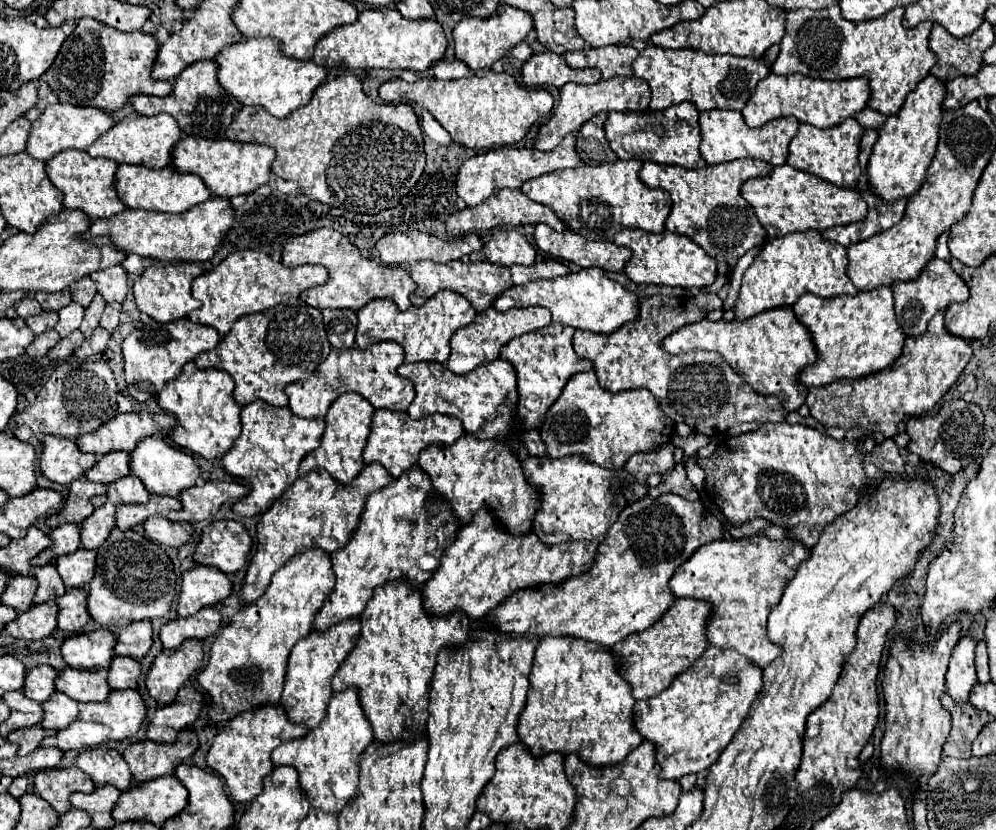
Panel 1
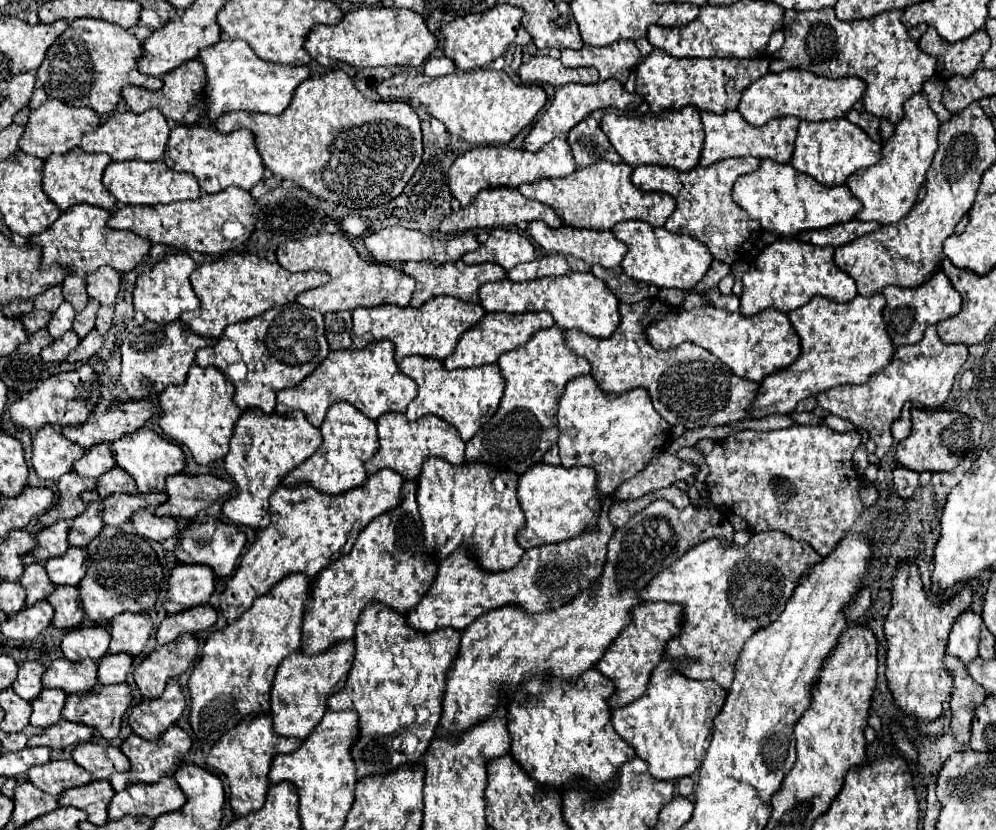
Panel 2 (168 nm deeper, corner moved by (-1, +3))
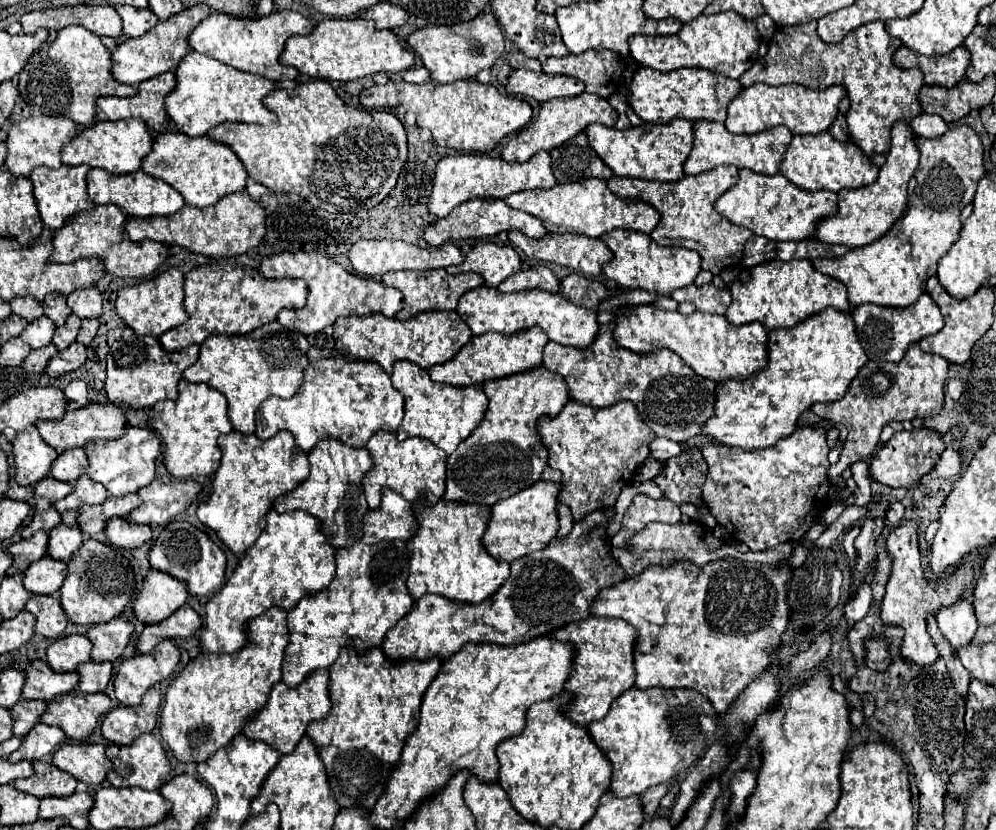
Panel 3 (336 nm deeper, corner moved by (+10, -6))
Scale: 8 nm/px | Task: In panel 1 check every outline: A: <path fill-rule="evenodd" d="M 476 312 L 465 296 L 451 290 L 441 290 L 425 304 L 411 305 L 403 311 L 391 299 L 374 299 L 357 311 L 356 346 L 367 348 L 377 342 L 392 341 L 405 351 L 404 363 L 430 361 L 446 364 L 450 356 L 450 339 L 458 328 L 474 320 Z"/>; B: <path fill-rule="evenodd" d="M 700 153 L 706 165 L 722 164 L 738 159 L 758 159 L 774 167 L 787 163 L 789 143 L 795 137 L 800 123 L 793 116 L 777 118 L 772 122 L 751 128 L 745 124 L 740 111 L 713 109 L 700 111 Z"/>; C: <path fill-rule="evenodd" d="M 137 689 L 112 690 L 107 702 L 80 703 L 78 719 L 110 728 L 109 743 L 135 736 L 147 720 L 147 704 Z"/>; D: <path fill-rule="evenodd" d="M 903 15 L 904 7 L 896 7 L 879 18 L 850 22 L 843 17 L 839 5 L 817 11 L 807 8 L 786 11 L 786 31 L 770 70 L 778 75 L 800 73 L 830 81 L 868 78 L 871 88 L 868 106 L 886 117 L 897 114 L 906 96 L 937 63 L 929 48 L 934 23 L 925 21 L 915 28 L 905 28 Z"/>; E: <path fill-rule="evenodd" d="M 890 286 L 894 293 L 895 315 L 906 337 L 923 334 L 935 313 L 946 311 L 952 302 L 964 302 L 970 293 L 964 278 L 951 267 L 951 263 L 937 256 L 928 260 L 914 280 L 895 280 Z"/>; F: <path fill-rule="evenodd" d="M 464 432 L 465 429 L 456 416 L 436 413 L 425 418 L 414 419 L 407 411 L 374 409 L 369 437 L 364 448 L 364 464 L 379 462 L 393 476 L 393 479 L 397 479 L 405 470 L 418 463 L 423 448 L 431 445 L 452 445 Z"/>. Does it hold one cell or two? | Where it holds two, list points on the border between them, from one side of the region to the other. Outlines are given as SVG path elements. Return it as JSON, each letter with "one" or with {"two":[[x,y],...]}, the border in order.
{"A":"one","B":"one","C":"one","D":"one","E":"one","F":"one"}

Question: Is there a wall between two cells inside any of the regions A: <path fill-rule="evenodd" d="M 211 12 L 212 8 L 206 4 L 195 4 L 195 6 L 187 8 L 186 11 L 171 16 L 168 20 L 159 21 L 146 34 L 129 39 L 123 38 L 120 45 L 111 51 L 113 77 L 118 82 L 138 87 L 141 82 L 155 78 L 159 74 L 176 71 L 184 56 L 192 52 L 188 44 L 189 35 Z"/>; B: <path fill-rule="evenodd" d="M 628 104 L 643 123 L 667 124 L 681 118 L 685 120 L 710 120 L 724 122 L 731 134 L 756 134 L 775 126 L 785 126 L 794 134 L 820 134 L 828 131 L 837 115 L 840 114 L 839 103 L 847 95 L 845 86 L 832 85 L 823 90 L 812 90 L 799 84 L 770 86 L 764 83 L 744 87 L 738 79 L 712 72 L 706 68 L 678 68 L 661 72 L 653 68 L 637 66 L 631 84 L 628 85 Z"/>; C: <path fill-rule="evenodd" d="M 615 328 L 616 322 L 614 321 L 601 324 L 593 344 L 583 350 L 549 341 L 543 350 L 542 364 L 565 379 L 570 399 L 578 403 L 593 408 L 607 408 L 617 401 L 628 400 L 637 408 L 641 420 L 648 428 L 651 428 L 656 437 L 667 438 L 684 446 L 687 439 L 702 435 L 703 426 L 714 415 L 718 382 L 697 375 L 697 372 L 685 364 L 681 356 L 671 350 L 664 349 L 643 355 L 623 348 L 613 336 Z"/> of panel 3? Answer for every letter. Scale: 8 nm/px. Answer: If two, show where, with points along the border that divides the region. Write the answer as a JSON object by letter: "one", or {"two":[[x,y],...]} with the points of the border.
{"A":"one","B":{"two":[[743,86],[726,107],[724,121]]},"C":"one"}

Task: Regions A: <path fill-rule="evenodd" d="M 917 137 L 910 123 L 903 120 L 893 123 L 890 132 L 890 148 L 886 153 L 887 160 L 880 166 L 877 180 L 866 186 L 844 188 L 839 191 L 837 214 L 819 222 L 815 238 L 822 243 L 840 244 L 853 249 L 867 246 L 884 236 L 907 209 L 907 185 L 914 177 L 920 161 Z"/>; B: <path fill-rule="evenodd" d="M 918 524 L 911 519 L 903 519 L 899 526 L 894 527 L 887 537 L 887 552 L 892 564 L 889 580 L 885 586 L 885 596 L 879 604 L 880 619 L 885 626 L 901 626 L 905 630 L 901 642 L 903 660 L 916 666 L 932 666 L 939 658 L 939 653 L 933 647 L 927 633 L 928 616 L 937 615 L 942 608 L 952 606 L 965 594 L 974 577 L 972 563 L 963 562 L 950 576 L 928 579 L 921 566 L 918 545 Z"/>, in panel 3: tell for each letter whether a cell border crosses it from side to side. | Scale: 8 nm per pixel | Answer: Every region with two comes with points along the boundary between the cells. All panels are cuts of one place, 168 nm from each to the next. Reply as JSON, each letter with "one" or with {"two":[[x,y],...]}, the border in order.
{"A":"one","B":"one"}

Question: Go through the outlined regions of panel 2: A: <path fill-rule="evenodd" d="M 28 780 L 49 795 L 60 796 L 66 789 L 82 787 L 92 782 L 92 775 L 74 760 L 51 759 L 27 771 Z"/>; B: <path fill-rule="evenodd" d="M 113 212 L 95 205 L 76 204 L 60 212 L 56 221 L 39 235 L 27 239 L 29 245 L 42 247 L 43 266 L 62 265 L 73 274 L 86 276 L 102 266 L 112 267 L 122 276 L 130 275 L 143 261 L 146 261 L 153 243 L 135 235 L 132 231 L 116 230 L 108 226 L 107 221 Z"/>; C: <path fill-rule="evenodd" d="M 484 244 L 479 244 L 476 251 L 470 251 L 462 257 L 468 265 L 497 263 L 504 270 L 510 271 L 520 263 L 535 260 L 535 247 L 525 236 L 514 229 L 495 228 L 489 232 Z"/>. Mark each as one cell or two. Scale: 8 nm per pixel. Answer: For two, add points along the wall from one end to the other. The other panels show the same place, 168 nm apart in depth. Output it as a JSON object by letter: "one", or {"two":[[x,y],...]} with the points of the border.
{"A":"one","B":"one","C":"one"}

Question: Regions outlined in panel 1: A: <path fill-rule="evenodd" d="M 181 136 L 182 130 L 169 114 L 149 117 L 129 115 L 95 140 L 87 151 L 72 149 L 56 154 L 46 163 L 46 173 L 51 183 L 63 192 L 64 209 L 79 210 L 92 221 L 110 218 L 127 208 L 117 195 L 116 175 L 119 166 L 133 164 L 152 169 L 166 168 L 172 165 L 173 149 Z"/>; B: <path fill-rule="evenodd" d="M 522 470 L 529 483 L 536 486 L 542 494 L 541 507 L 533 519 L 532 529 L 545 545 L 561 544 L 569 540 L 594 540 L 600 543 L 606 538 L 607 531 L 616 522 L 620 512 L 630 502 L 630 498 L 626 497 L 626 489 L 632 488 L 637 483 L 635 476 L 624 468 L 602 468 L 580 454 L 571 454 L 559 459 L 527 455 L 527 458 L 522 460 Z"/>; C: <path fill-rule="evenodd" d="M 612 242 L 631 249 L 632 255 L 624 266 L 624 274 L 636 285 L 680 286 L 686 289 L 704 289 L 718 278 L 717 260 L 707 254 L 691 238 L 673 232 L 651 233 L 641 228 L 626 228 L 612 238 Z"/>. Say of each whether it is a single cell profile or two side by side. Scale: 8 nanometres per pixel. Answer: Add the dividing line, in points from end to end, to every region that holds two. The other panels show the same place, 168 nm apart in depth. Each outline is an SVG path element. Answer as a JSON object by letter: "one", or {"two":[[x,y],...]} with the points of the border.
{"A":{"two":[[86,152],[93,157],[107,157],[120,164]]},"B":"one","C":"one"}

